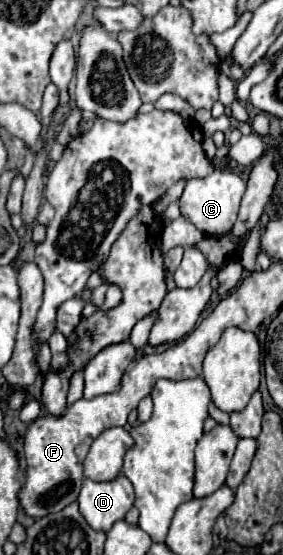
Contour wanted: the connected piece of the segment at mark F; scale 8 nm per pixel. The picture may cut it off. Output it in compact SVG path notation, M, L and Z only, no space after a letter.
M233 290L227 298L223 298L215 310L183 340L173 344L161 354L151 354L143 356L141 360L131 366L131 370L125 372L121 380L121 390L113 394L101 394L91 400L77 400L67 408L67 412L59 418L55 416L39 416L35 422L29 424L27 434L25 434L25 458L27 458L27 480L25 486L19 492L19 500L23 510L33 516L41 518L51 512L61 512L65 506L69 506L73 500L77 500L77 494L81 490L83 482L83 460L89 452L91 442L103 432L113 426L125 426L127 416L131 410L137 408L137 404L151 394L153 382L159 378L167 380L187 380L187 378L197 378L201 376L201 366L203 358L209 348L213 348L221 334L229 326L241 328L247 320L245 308L237 300L237 290Z

